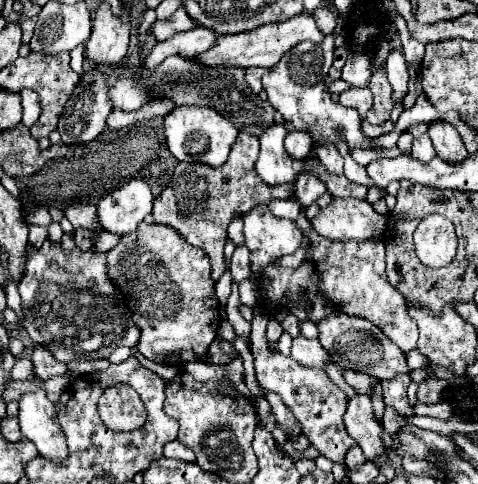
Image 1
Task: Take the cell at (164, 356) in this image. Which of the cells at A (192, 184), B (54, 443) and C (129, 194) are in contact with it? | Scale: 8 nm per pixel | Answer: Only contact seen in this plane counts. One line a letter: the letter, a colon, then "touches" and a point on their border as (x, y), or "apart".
A: touches (191, 245)
B: apart
C: touches (134, 229)

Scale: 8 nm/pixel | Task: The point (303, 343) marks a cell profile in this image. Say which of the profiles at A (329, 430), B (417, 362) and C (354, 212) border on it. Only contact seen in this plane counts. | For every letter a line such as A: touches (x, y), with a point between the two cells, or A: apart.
A: touches (304, 365)
B: apart
C: apart

